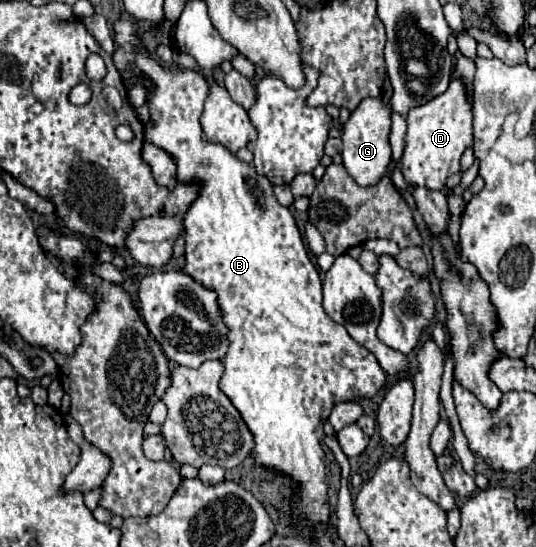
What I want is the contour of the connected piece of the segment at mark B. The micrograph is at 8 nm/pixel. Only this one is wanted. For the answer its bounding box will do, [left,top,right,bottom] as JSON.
[114,20,386,524]

